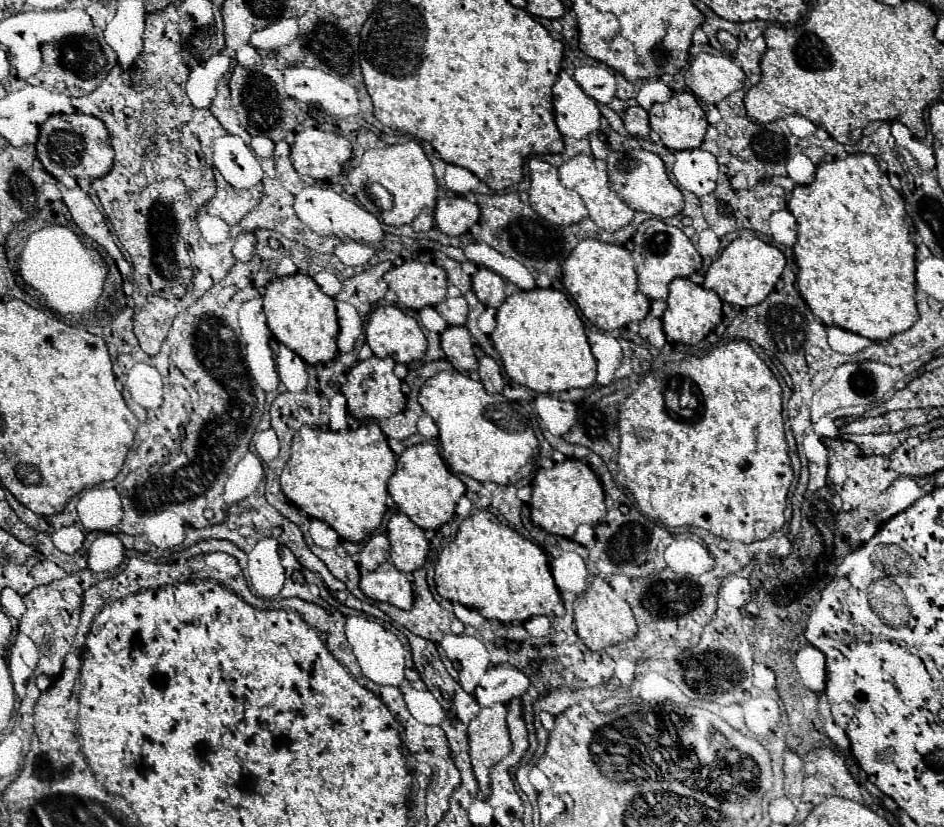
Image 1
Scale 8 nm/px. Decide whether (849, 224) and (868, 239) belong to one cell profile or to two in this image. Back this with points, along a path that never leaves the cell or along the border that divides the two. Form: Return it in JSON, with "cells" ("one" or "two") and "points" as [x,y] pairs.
{"cells":"one","points":[[864,239]]}

